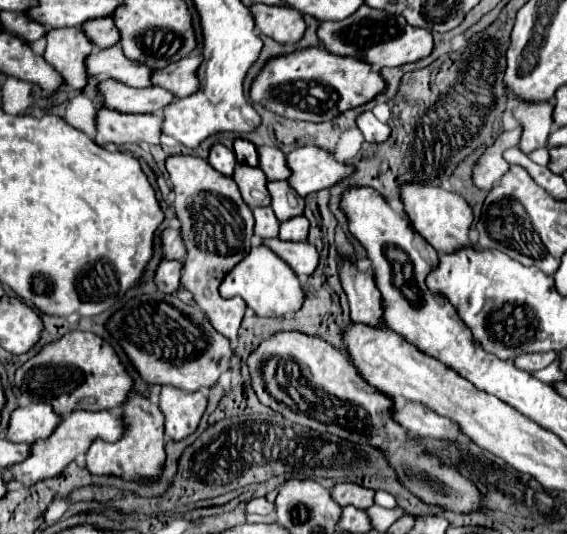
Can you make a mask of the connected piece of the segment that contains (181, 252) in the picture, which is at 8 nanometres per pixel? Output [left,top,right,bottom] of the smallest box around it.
[160,228,186,262]

